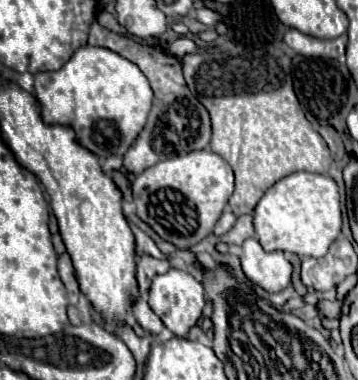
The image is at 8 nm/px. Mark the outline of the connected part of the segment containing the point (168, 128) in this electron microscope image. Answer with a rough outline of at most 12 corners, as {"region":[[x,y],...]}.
{"region":[[98,23],[88,45],[138,65],[154,89],[128,173],[210,143],[208,111],[158,45]]}

